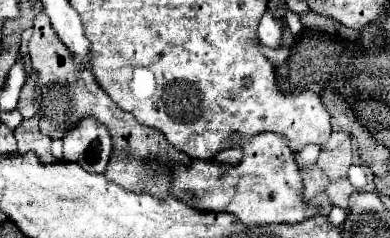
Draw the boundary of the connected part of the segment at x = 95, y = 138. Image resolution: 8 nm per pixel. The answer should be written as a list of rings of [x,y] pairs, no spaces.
[[[84,118],[64,138],[64,160],[78,162],[88,172],[102,174],[110,160],[112,140],[104,124],[96,118]]]

